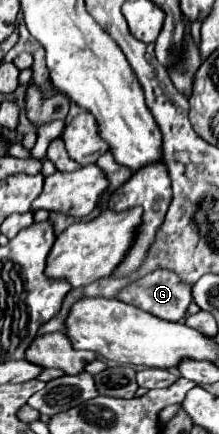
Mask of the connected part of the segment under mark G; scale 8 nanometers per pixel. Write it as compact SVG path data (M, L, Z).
M159 269L155 273L149 273L133 283L129 283L127 287L123 287L119 293L117 293L117 299L123 301L123 303L129 303L129 305L135 305L155 317L161 317L165 321L183 321L185 315L187 315L187 307L189 303L193 301L191 297L191 285L179 281L179 275L171 273L169 269Z

